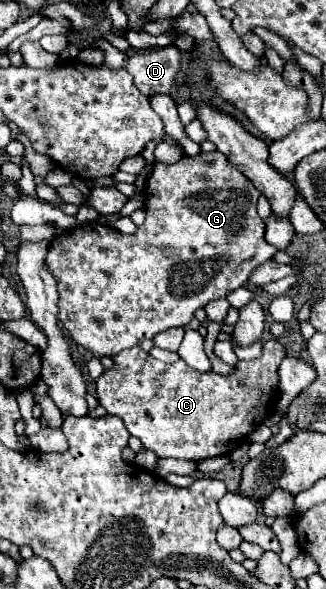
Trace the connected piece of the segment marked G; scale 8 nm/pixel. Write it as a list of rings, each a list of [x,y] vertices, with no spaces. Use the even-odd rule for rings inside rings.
[[[218,150],[202,152],[200,156],[184,156],[176,164],[156,162],[156,166],[146,182],[144,192],[146,192],[146,222],[144,222],[144,226],[140,226],[136,230],[134,236],[126,236],[110,226],[98,226],[98,222],[90,222],[90,226],[78,226],[78,228],[66,230],[66,234],[62,234],[50,242],[50,252],[46,256],[46,262],[58,280],[58,292],[60,292],[58,320],[60,320],[60,326],[70,334],[70,338],[76,344],[86,346],[96,356],[116,356],[122,350],[138,346],[140,340],[144,340],[144,338],[154,338],[158,332],[164,332],[164,330],[174,328],[174,326],[186,326],[194,318],[194,310],[206,306],[210,300],[224,298],[228,292],[240,288],[250,278],[250,274],[258,268],[258,264],[272,260],[274,254],[278,252],[276,246],[272,246],[264,240],[264,220],[256,212],[256,202],[260,198],[260,190],[256,190],[254,184],[242,172],[238,172],[232,164],[228,164],[226,156]],[[174,276],[184,276],[184,290],[182,292],[170,292],[170,280]]]

